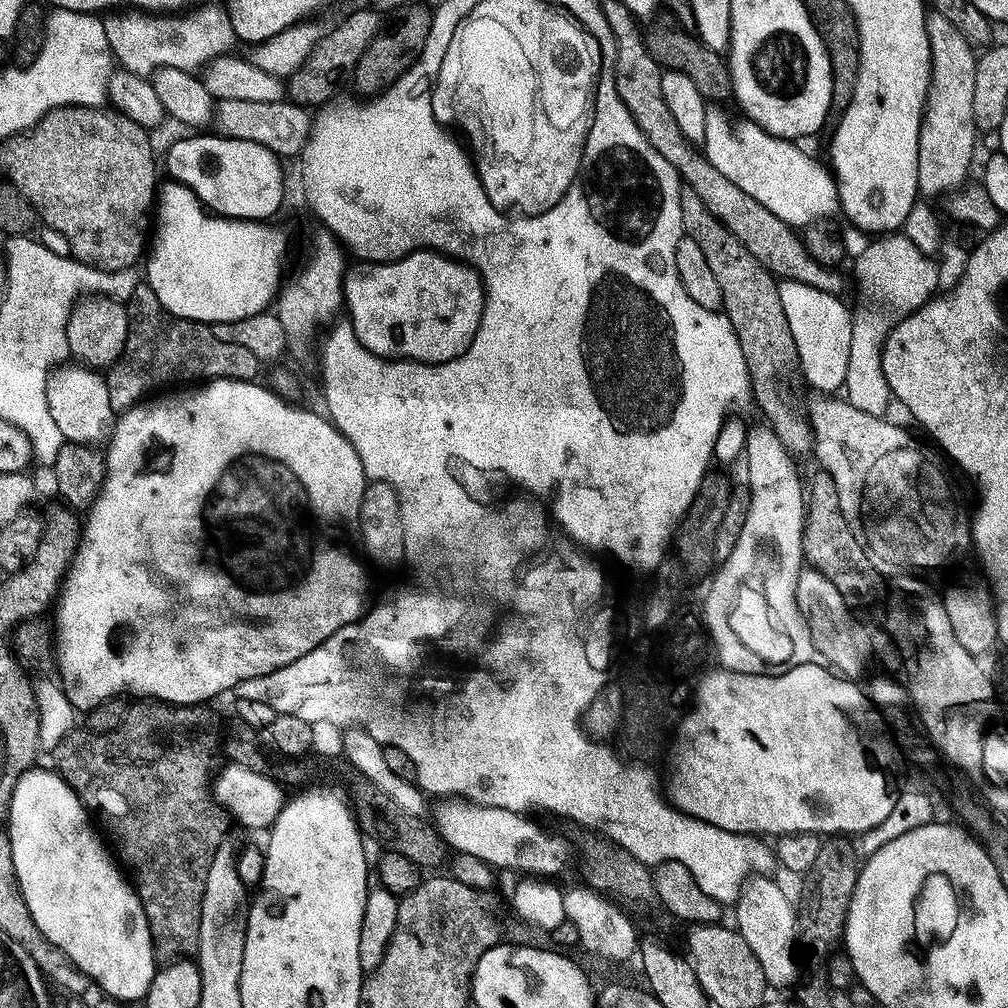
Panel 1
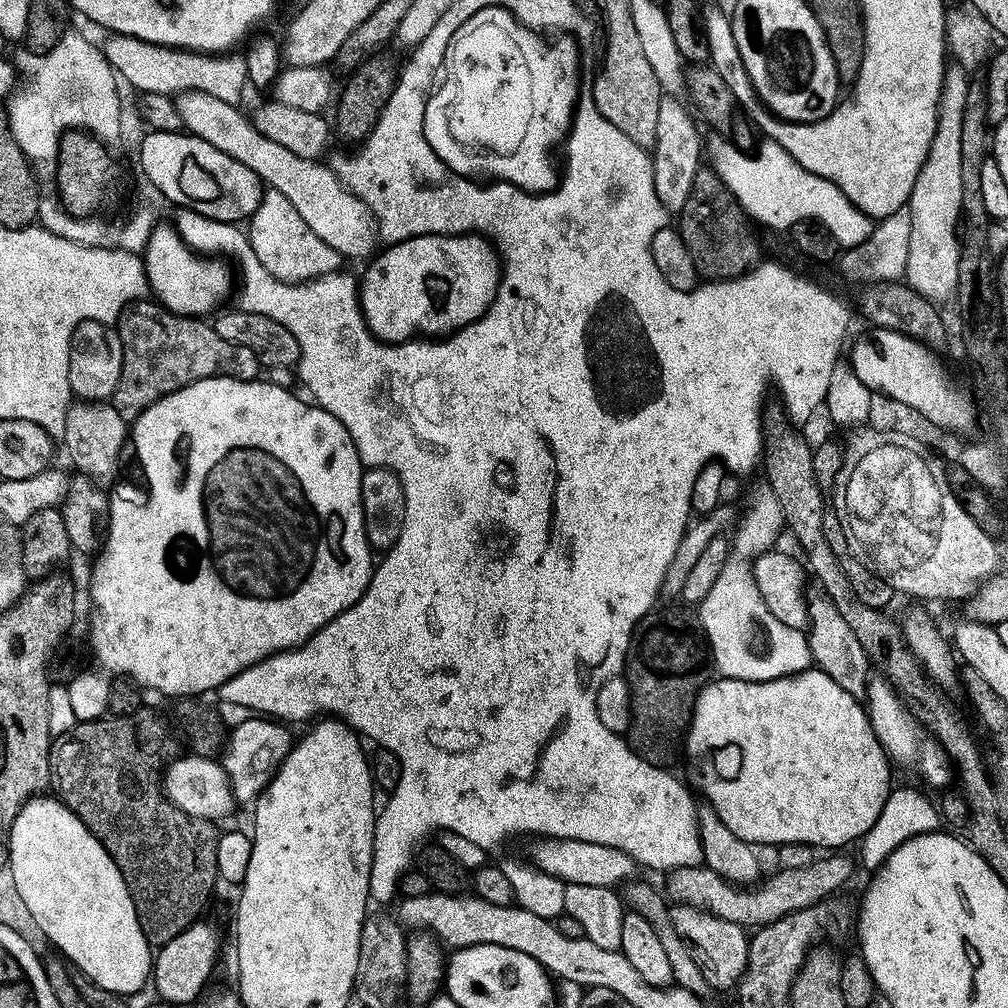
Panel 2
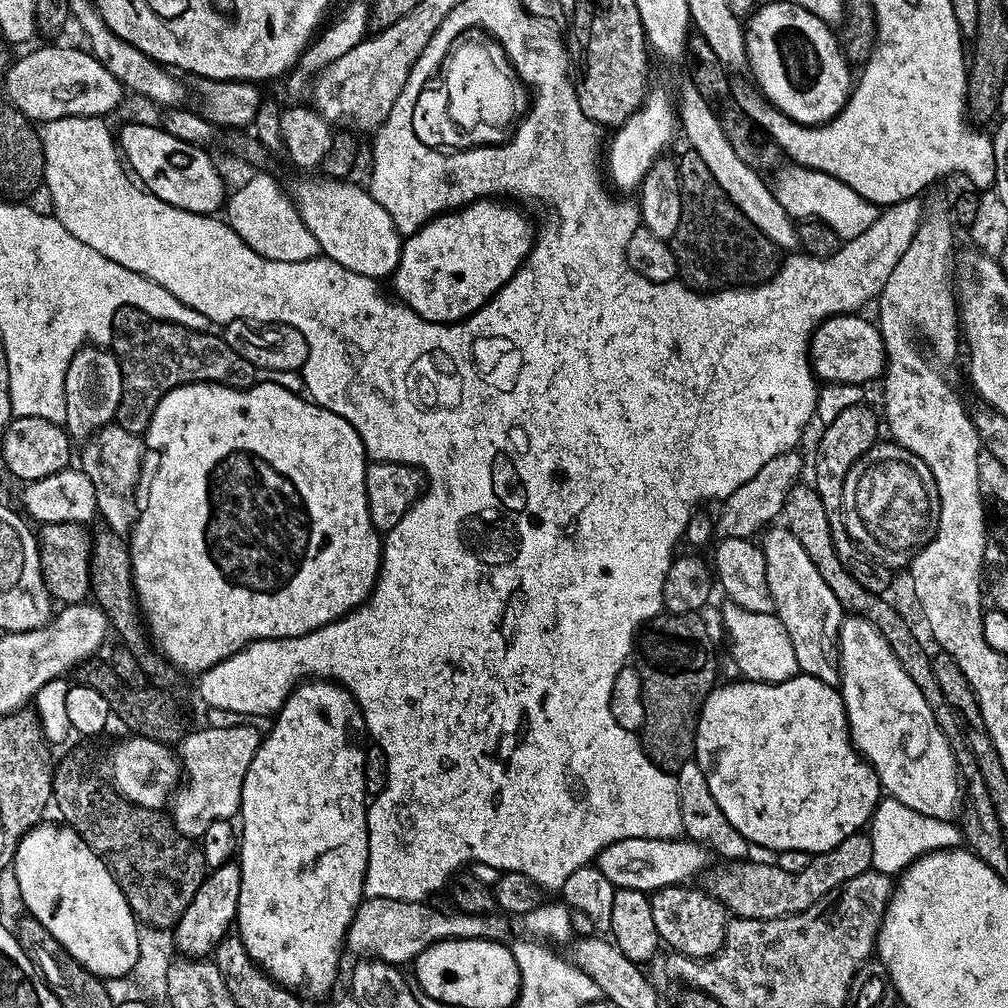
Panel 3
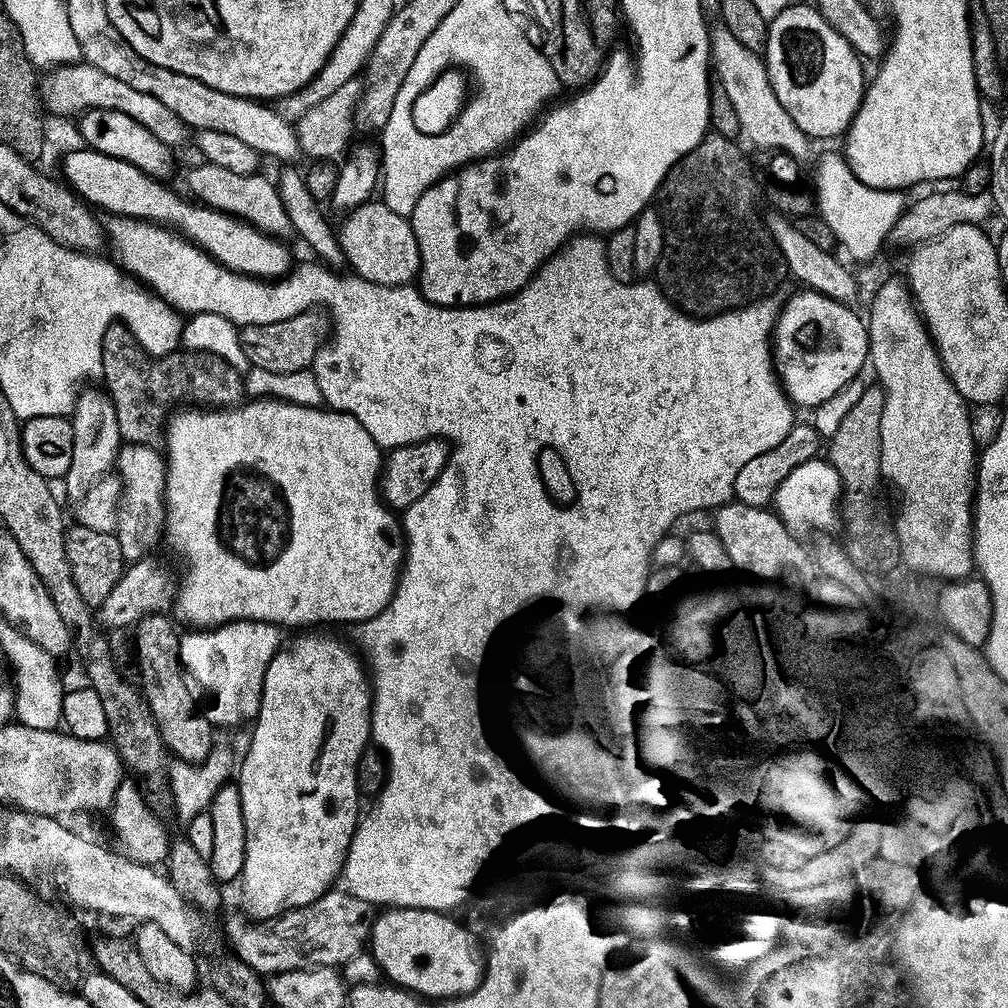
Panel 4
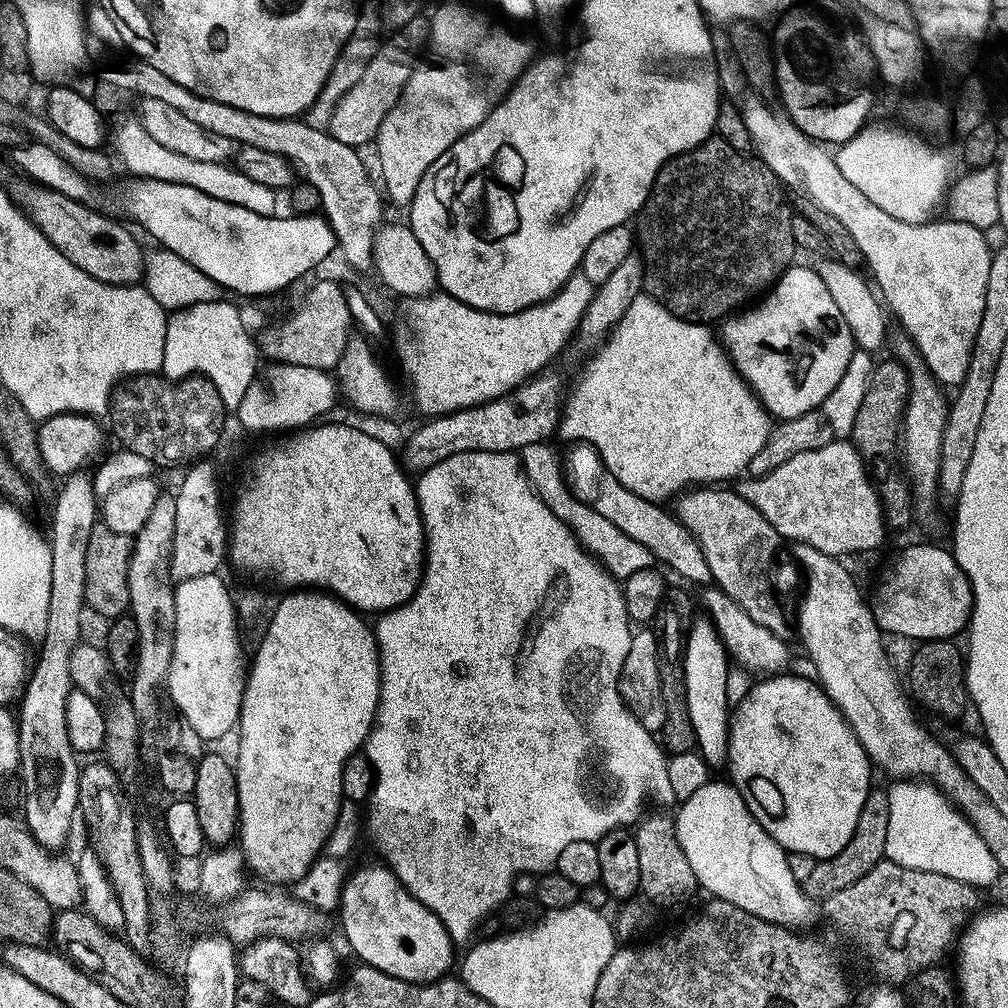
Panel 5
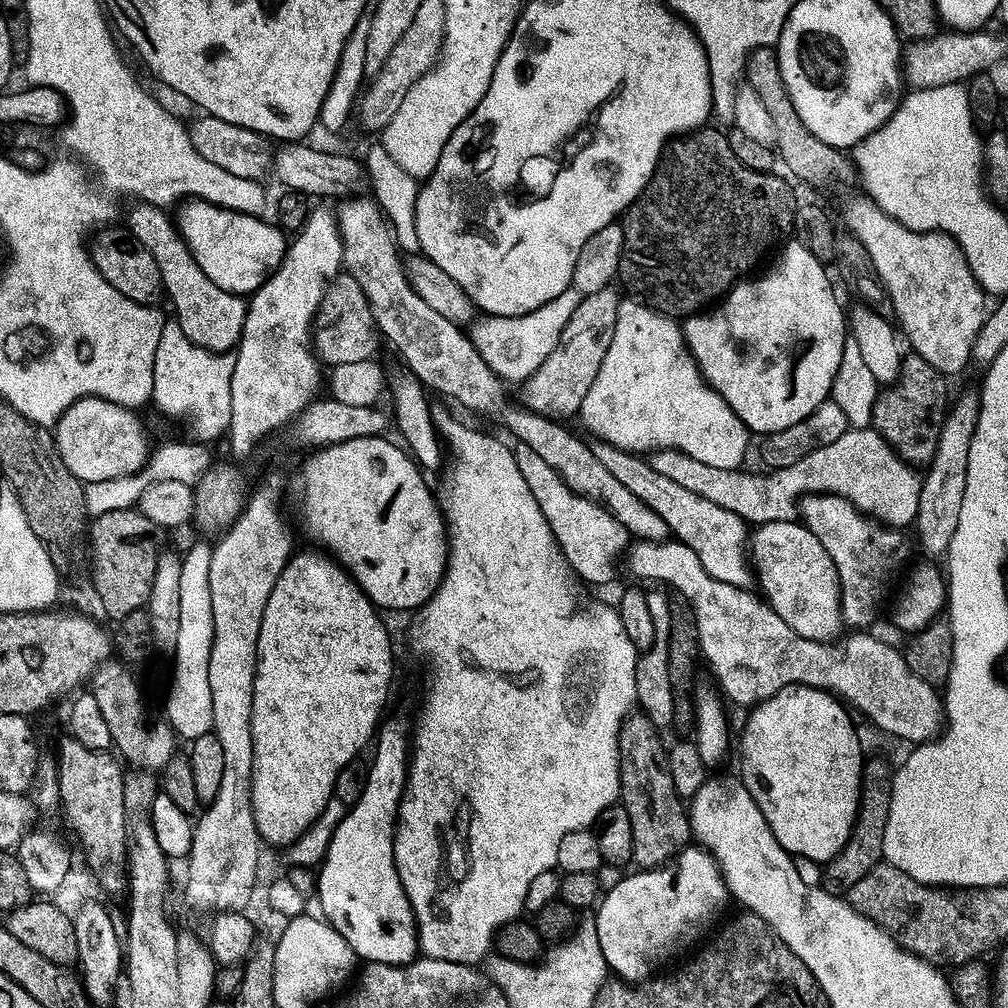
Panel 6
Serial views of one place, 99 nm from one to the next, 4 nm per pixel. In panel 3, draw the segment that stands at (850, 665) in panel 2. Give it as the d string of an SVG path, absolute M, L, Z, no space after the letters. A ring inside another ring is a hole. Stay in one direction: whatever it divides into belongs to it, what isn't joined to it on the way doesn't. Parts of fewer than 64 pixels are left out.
M771 525L764 533L760 545L767 566L768 588L771 590L774 614L779 618L794 647L800 672L818 678L832 687L840 684L840 651L838 640L846 613L823 581L822 574L811 561L805 547L787 525Z

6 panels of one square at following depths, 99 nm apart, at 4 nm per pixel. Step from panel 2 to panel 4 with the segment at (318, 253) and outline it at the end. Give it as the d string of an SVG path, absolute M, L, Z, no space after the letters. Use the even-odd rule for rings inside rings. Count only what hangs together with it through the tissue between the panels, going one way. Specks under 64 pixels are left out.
M200 162L197 168L192 168L188 172L188 188L196 195L192 196L200 204L220 212L227 212L268 236L284 238L286 237L284 235L289 235L293 231L277 185L271 179L268 181L264 174L255 176L233 174L230 170L222 170L222 166Z

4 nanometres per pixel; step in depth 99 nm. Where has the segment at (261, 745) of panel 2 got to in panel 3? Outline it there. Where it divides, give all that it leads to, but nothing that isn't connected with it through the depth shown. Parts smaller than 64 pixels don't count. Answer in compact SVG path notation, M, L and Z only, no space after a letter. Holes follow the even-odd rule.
M236 722L234 726L210 726L196 732L185 733L176 753L181 763L185 782L177 789L172 803L170 820L173 828L185 839L198 840L206 836L214 822L220 822L239 813L241 804L242 782L245 781L246 770L253 761L254 754L260 745L262 734L248 722Z

